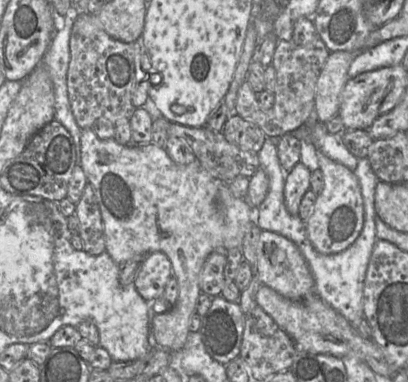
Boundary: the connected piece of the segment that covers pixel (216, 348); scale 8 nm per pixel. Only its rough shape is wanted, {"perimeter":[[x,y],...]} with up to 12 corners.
{"perimeter":[[214,296],[199,330],[226,366],[240,356],[239,302]]}

